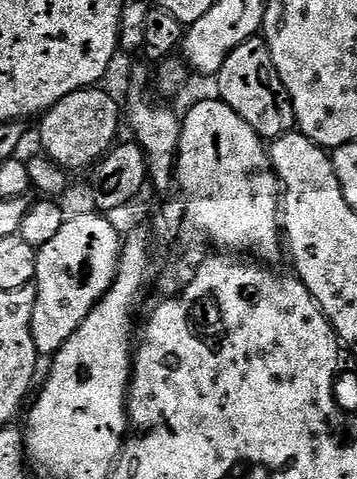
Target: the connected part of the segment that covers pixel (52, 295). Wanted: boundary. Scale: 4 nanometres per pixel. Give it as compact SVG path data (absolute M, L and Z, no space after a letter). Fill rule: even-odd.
M89 210L83 216L71 215L64 226L60 226L60 234L48 242L45 250L38 252L38 265L34 275L34 284L38 290L36 306L32 310L32 342L36 342L36 350L39 357L52 358L80 330L80 326L86 321L95 304L102 299L102 295L114 284L118 273L118 261L122 258L123 237L118 237L118 232L109 224L105 215L97 211ZM86 252L90 252L90 276L85 272Z

